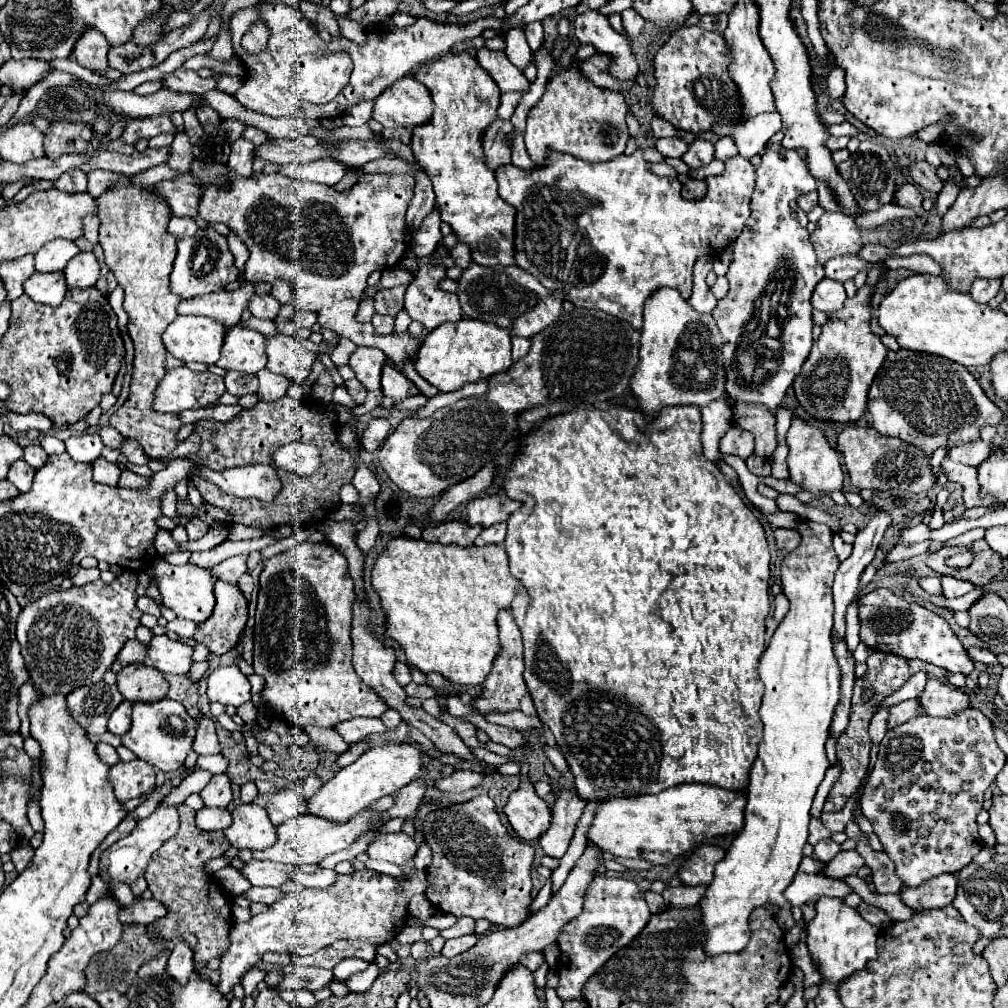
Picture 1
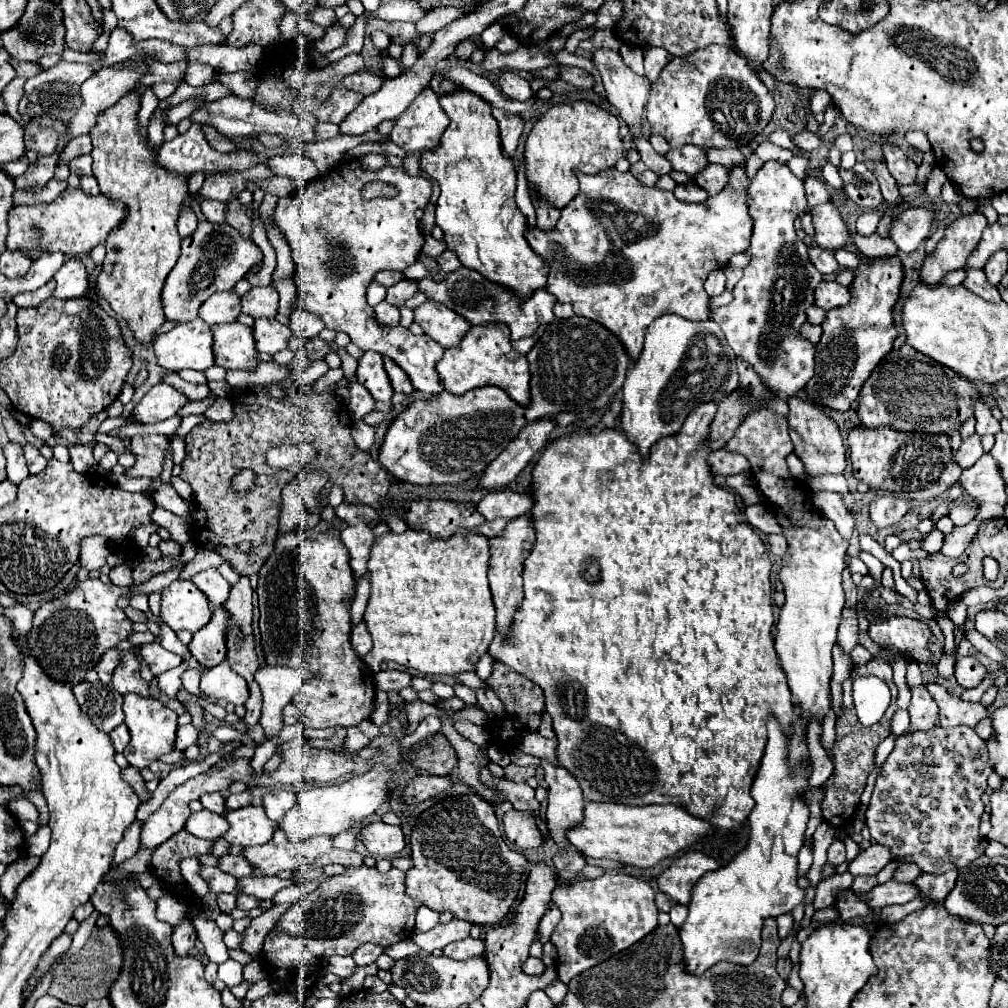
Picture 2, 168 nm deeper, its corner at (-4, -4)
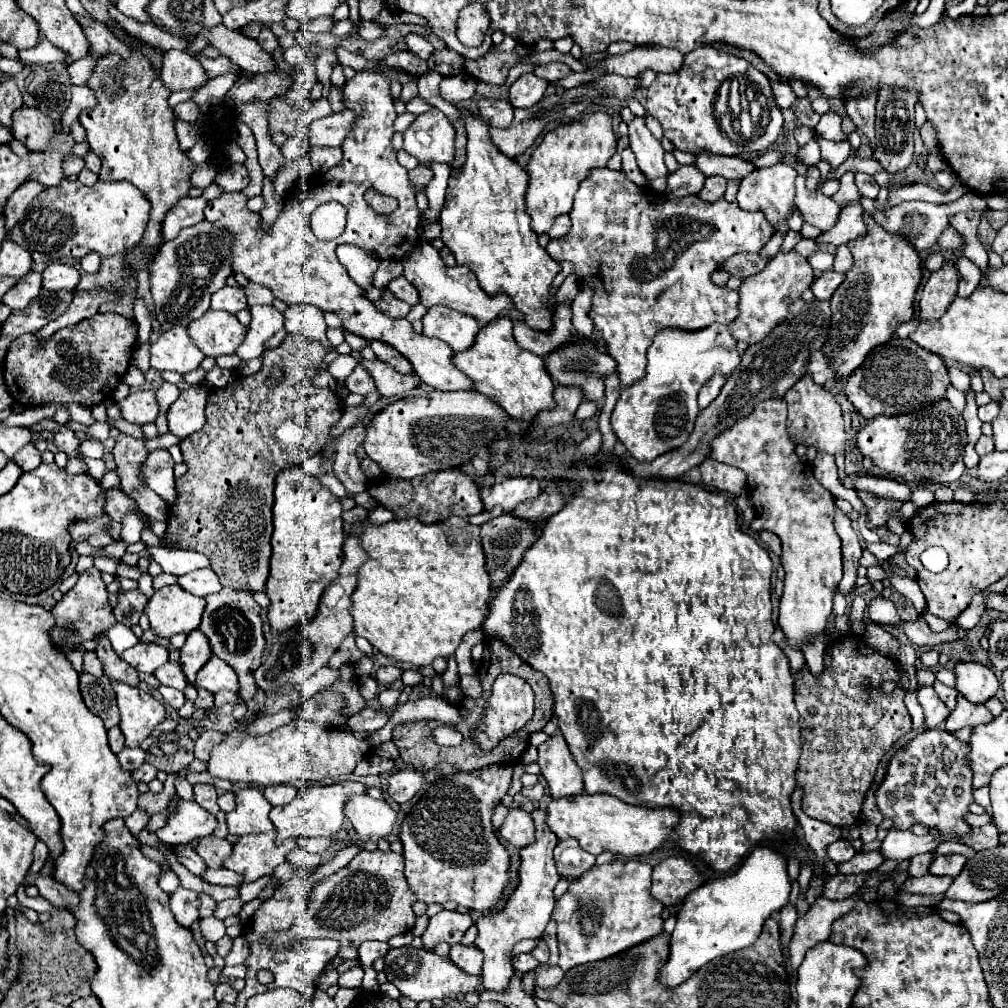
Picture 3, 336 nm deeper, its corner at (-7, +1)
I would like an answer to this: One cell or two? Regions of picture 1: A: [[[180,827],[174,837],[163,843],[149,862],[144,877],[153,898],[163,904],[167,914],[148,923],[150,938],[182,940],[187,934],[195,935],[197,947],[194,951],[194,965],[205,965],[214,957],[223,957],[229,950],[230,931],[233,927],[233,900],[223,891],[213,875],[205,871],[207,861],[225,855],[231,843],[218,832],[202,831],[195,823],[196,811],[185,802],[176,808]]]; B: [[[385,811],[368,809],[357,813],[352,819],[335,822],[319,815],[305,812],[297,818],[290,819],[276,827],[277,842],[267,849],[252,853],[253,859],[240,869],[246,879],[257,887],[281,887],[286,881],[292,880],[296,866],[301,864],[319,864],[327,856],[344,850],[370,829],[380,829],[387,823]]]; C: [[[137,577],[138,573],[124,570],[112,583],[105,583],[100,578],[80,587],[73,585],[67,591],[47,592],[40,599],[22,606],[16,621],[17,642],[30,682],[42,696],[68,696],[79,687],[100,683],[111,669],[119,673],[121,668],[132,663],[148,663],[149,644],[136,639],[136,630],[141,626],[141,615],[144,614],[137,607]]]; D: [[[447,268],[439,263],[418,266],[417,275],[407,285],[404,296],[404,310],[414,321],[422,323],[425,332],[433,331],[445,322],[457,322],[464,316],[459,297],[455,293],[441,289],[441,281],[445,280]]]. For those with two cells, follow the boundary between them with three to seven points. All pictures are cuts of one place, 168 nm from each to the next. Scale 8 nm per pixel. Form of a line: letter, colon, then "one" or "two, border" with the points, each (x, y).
A: one
B: two, border (253, 858), (289, 863), (295, 866)
C: two, border (135, 638), (132, 637), (120, 649), (111, 666), (112, 668)
D: one

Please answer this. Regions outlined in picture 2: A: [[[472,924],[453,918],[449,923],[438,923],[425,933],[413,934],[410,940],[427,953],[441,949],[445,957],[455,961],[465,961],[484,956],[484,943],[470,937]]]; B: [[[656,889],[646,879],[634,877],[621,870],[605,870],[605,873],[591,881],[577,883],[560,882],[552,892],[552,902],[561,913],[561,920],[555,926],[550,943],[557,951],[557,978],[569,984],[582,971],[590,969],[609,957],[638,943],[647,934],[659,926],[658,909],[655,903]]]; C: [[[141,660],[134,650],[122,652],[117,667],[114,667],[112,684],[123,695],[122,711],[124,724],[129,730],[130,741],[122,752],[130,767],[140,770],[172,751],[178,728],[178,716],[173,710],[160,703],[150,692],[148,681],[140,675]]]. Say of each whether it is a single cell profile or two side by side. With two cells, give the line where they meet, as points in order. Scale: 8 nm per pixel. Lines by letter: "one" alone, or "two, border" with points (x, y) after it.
A: two, border (469, 937), (466, 936), (460, 940), (450, 942), (442, 950)
B: one
C: two, border (123, 696), (127, 692), (152, 696)

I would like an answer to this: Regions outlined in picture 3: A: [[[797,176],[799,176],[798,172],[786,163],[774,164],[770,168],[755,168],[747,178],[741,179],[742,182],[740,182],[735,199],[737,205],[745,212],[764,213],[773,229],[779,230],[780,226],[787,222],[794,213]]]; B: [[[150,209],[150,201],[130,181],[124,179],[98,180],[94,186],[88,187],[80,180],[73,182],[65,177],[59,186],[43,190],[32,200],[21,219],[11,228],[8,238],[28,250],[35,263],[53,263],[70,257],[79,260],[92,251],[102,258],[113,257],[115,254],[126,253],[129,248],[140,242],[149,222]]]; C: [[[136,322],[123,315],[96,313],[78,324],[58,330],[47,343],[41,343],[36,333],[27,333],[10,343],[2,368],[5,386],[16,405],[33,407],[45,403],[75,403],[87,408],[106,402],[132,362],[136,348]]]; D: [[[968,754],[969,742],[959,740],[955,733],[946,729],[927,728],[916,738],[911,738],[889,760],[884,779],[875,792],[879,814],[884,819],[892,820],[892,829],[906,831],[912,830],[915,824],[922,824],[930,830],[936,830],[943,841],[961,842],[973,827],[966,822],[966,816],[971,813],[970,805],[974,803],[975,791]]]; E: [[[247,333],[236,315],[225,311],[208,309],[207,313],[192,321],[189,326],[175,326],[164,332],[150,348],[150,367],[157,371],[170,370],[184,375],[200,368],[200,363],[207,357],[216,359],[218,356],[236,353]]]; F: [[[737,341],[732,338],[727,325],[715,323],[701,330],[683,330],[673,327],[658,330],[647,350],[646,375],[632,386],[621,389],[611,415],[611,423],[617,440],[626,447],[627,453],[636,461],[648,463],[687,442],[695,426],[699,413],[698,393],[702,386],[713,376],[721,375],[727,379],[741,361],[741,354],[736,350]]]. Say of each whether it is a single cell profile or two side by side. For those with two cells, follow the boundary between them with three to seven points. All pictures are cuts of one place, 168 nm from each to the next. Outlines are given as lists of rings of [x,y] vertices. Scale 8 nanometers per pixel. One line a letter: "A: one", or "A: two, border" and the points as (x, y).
A: one
B: one
C: one
D: one
E: two, border (187, 327), (188, 335), (207, 356)
F: one

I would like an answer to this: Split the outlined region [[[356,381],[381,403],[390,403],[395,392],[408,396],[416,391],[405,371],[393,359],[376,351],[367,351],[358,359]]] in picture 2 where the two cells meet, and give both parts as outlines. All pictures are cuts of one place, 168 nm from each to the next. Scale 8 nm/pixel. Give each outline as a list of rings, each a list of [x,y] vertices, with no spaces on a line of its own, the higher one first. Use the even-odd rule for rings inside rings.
[[[367,351],[358,359],[356,381],[369,390],[375,401],[390,403],[395,393],[384,369],[382,355]]]
[[[382,356],[384,369],[389,376],[389,380],[392,385],[392,389],[395,392],[405,393],[407,396],[413,394],[415,388],[409,379],[409,376],[406,375],[405,371],[401,370],[401,367],[397,366],[397,363],[393,362],[393,359],[389,357]]]

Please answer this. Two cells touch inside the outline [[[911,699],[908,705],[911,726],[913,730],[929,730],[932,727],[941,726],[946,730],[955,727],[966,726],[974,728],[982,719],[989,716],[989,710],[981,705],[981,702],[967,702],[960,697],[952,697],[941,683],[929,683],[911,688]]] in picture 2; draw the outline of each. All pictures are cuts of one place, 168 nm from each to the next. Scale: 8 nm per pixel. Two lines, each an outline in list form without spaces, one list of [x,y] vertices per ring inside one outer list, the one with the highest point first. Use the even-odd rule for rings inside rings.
[[[929,683],[927,689],[939,707],[938,726],[946,730],[966,726],[974,728],[982,719],[989,716],[989,710],[981,702],[967,702],[960,697],[952,697],[941,683]]]
[[[918,685],[911,688],[911,699],[908,705],[913,730],[929,730],[939,724],[939,707],[929,693],[927,686]]]

